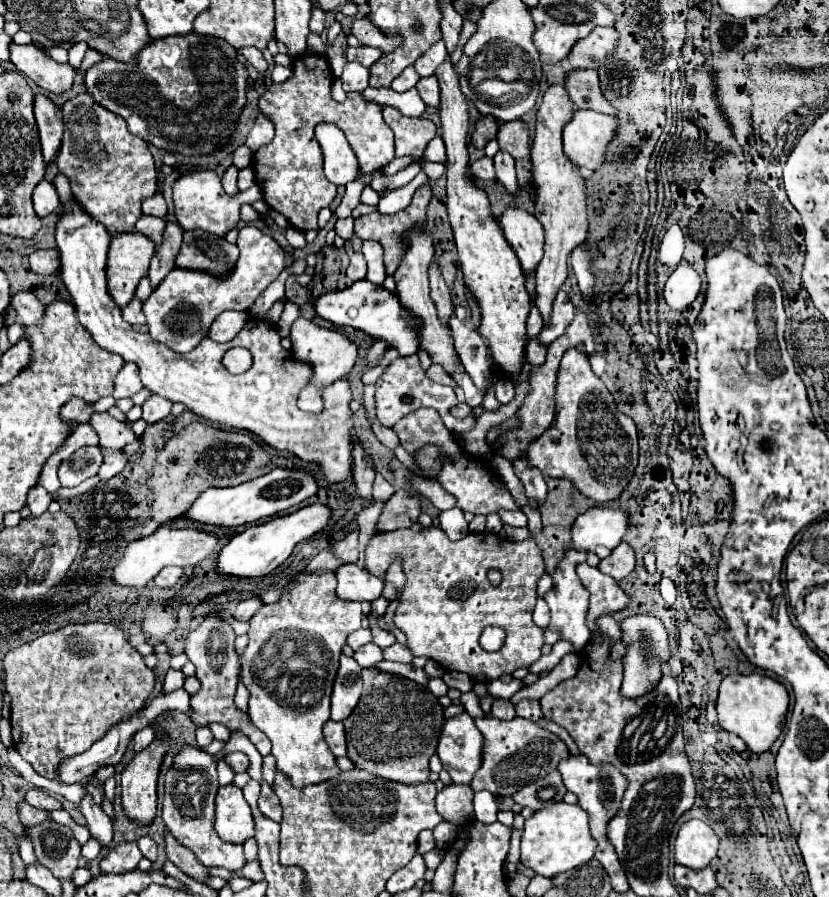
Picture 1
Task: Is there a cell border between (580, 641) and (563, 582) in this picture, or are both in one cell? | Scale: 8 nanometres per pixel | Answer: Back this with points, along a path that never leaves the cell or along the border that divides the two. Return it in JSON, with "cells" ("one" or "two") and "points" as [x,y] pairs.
{"cells":"one","points":[[579,634],[567,604]]}

